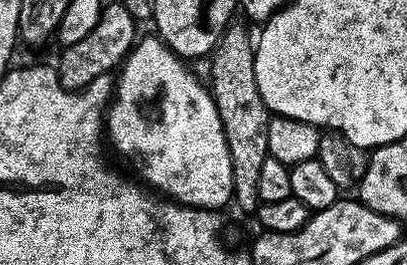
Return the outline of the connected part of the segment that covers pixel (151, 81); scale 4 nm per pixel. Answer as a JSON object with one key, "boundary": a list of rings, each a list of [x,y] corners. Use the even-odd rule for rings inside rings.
{"boundary":[[[143,40],[124,57],[115,77],[114,91],[106,113],[107,139],[108,136],[112,139],[117,154],[130,167],[136,168],[135,175],[149,189],[189,208],[223,209],[223,204],[232,200],[232,163],[212,93],[205,81],[200,81],[163,40]]]}

